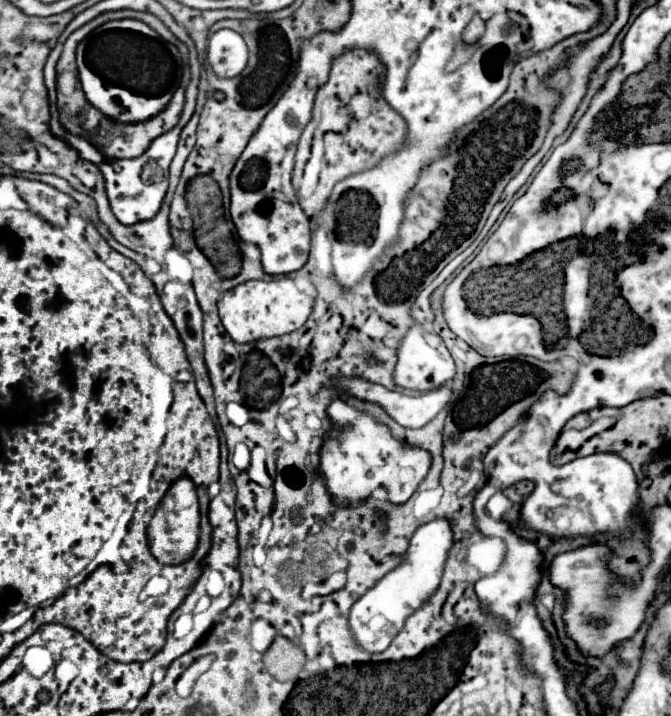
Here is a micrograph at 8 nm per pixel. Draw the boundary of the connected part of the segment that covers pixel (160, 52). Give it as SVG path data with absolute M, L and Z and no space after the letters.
M113 20L95 28L77 46L79 80L85 98L105 116L135 124L163 112L179 86L181 54L139 20Z

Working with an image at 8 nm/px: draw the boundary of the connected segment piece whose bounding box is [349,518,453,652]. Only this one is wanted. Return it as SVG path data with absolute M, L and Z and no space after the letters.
M435 518L435 520L427 522L427 524L421 524L421 526L415 530L415 534L413 534L413 538L411 538L411 542L409 542L409 548L407 548L403 560L399 562L399 566L393 568L389 574L385 574L373 588L369 588L369 590L353 604L353 608L351 608L351 612L349 612L349 628L351 628L351 632L353 632L355 642L357 642L363 650L367 650L367 652L383 652L383 650L393 642L393 638L403 630L405 620L407 620L415 610L419 610L419 608L437 592L437 588L439 588L439 584L441 584L441 576L443 576L445 562L447 562L447 554L449 554L451 548L453 548L453 530L451 530L451 526L449 526L449 522L447 522L445 518Z

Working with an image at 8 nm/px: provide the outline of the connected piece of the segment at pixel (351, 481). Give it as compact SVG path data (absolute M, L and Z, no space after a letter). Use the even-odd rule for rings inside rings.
M341 398L331 400L331 404L327 406L327 416L333 422L333 428L325 432L325 440L319 450L319 472L325 480L325 488L333 504L335 506L359 504L361 500L367 500L371 492L379 486L383 486L383 490L387 492L387 500L391 504L405 504L417 490L421 480L427 476L431 468L431 454L423 448L405 444L401 446L385 424L375 422L375 418L371 418L367 412L349 406ZM395 470L403 470L403 474ZM393 492L403 494L397 498Z

